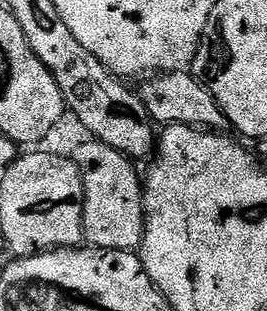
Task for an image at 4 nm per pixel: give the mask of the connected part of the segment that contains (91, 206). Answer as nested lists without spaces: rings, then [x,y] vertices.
[[[86,140],[71,153],[82,177],[84,240],[92,248],[134,252],[142,245],[144,233],[142,178],[123,153],[100,141]]]

